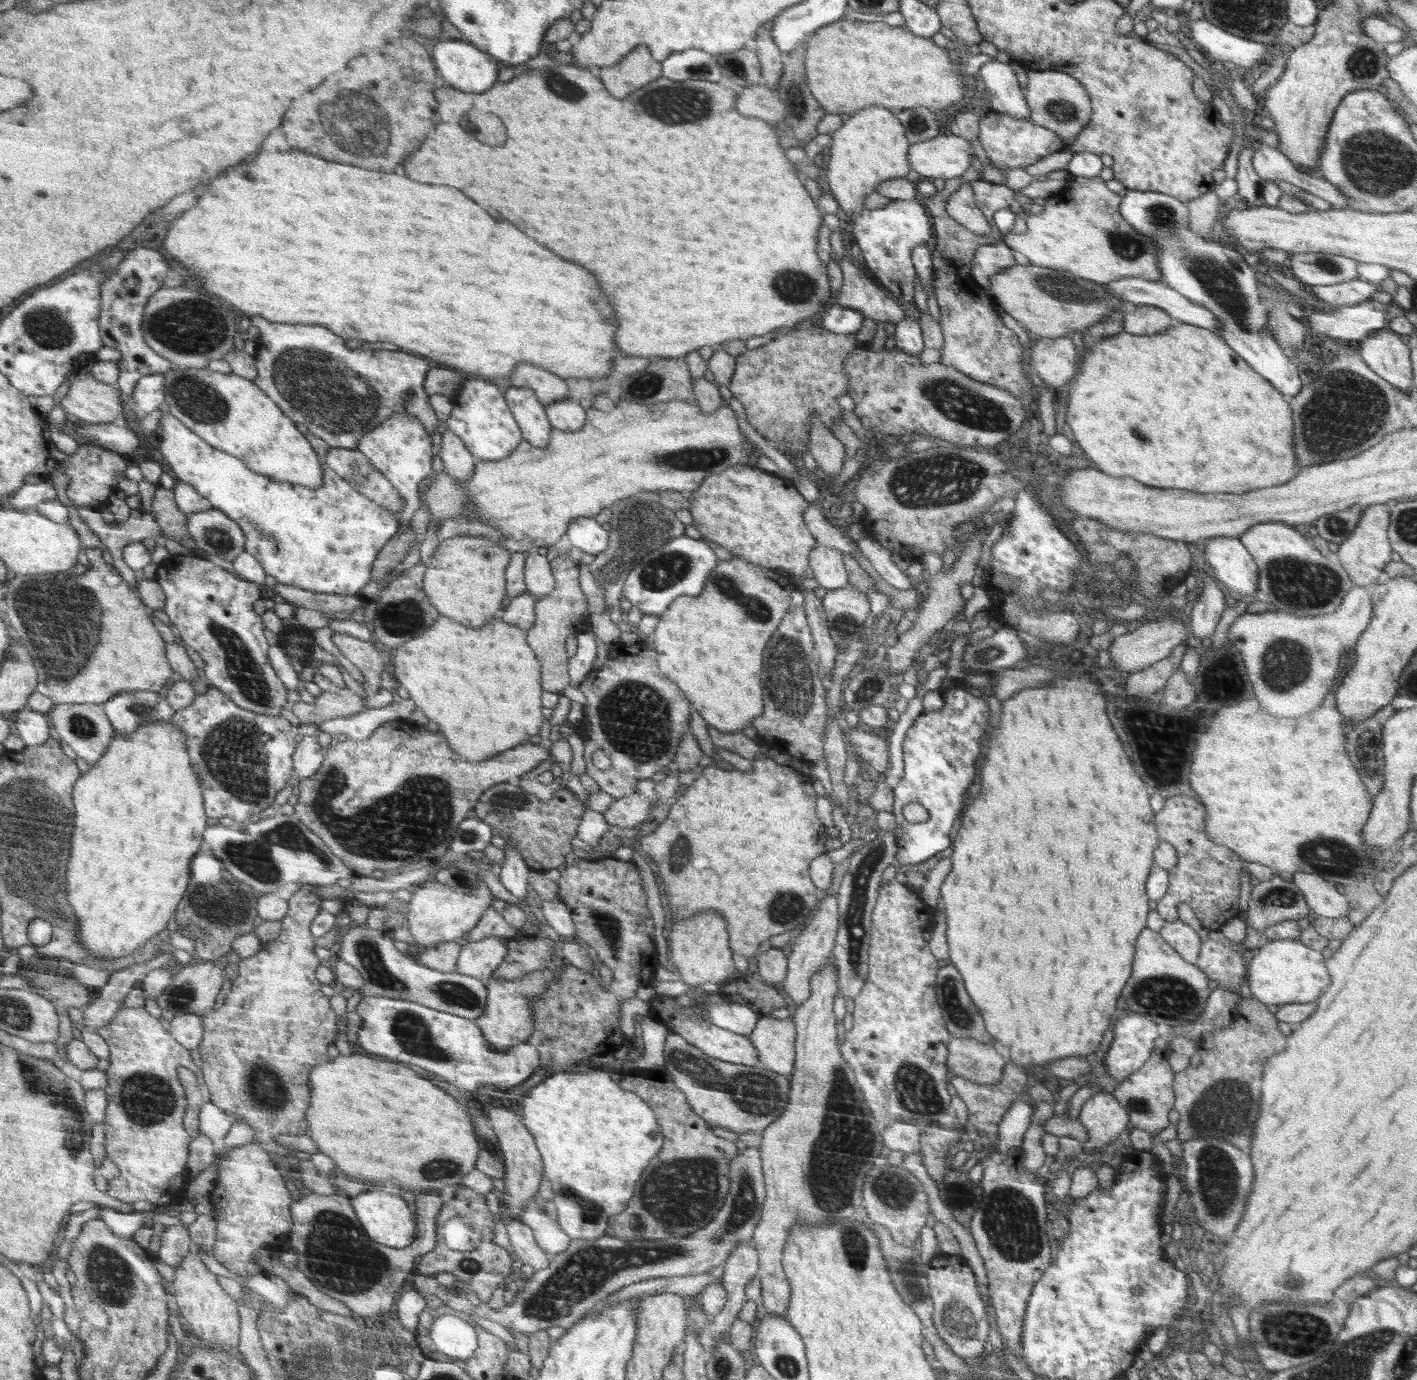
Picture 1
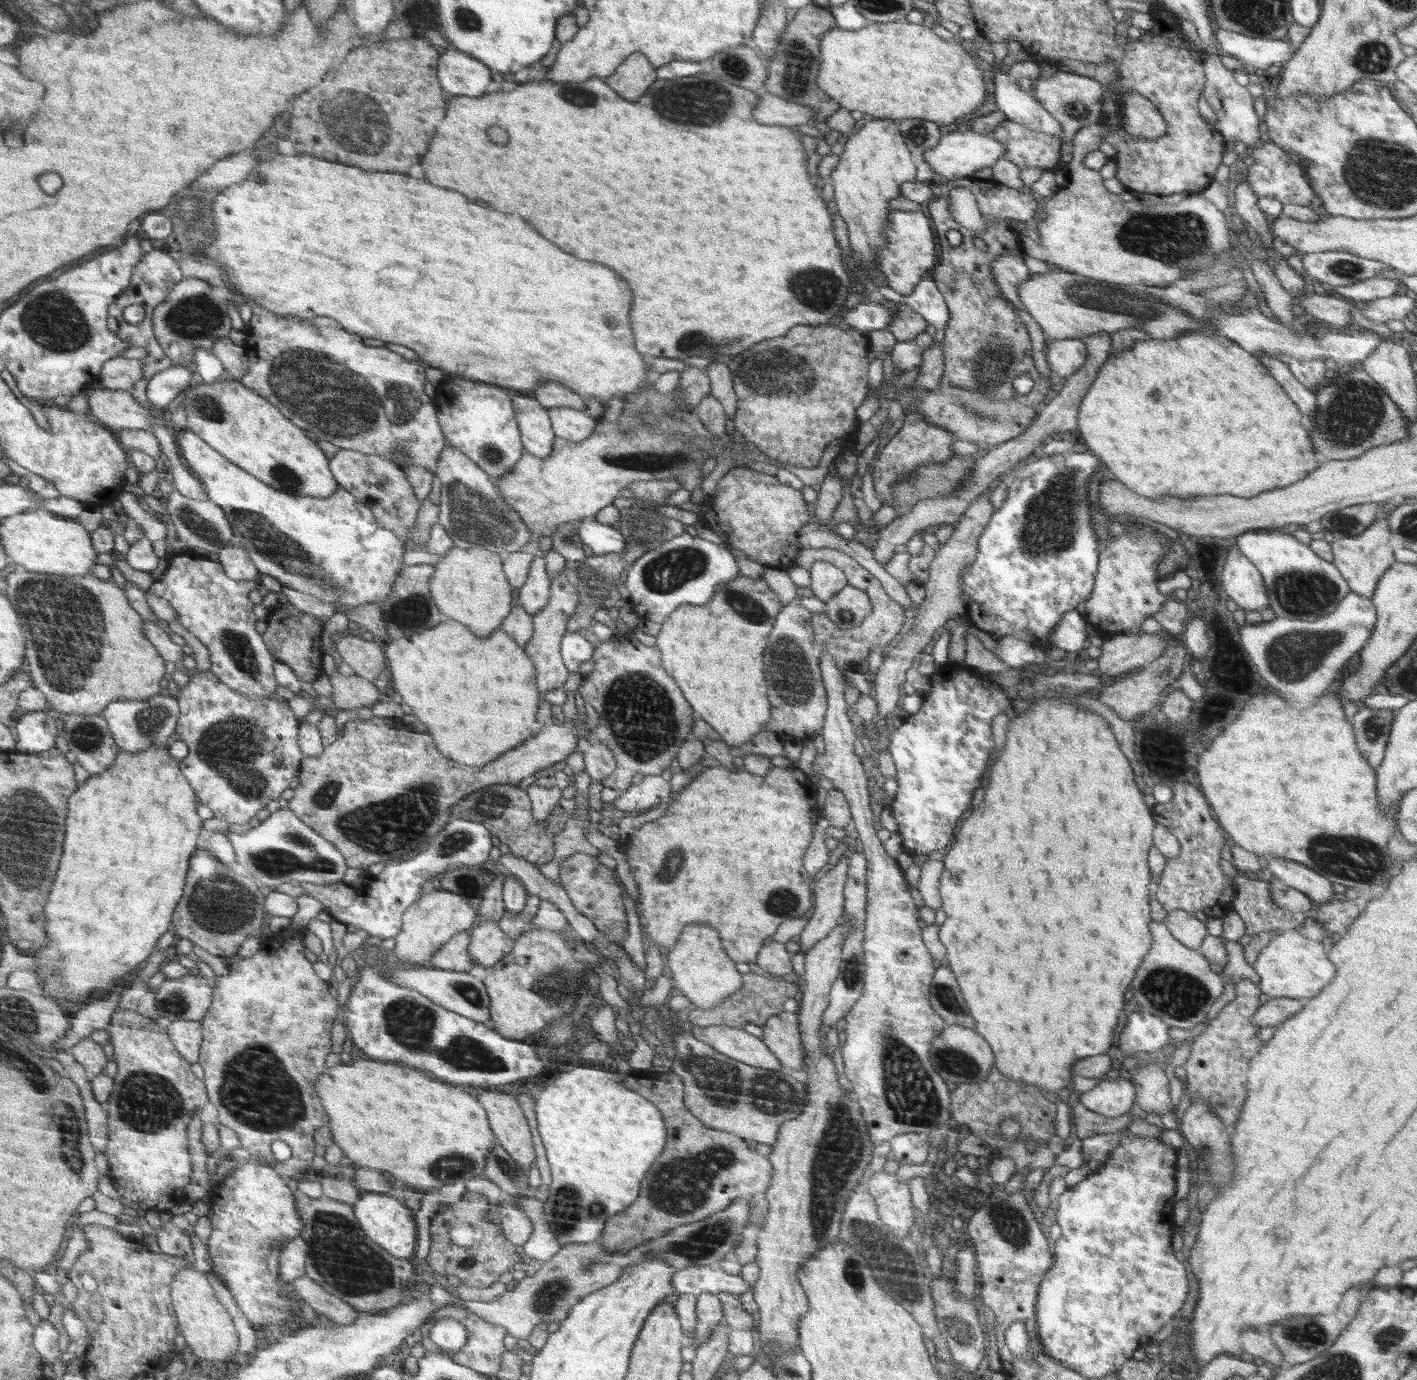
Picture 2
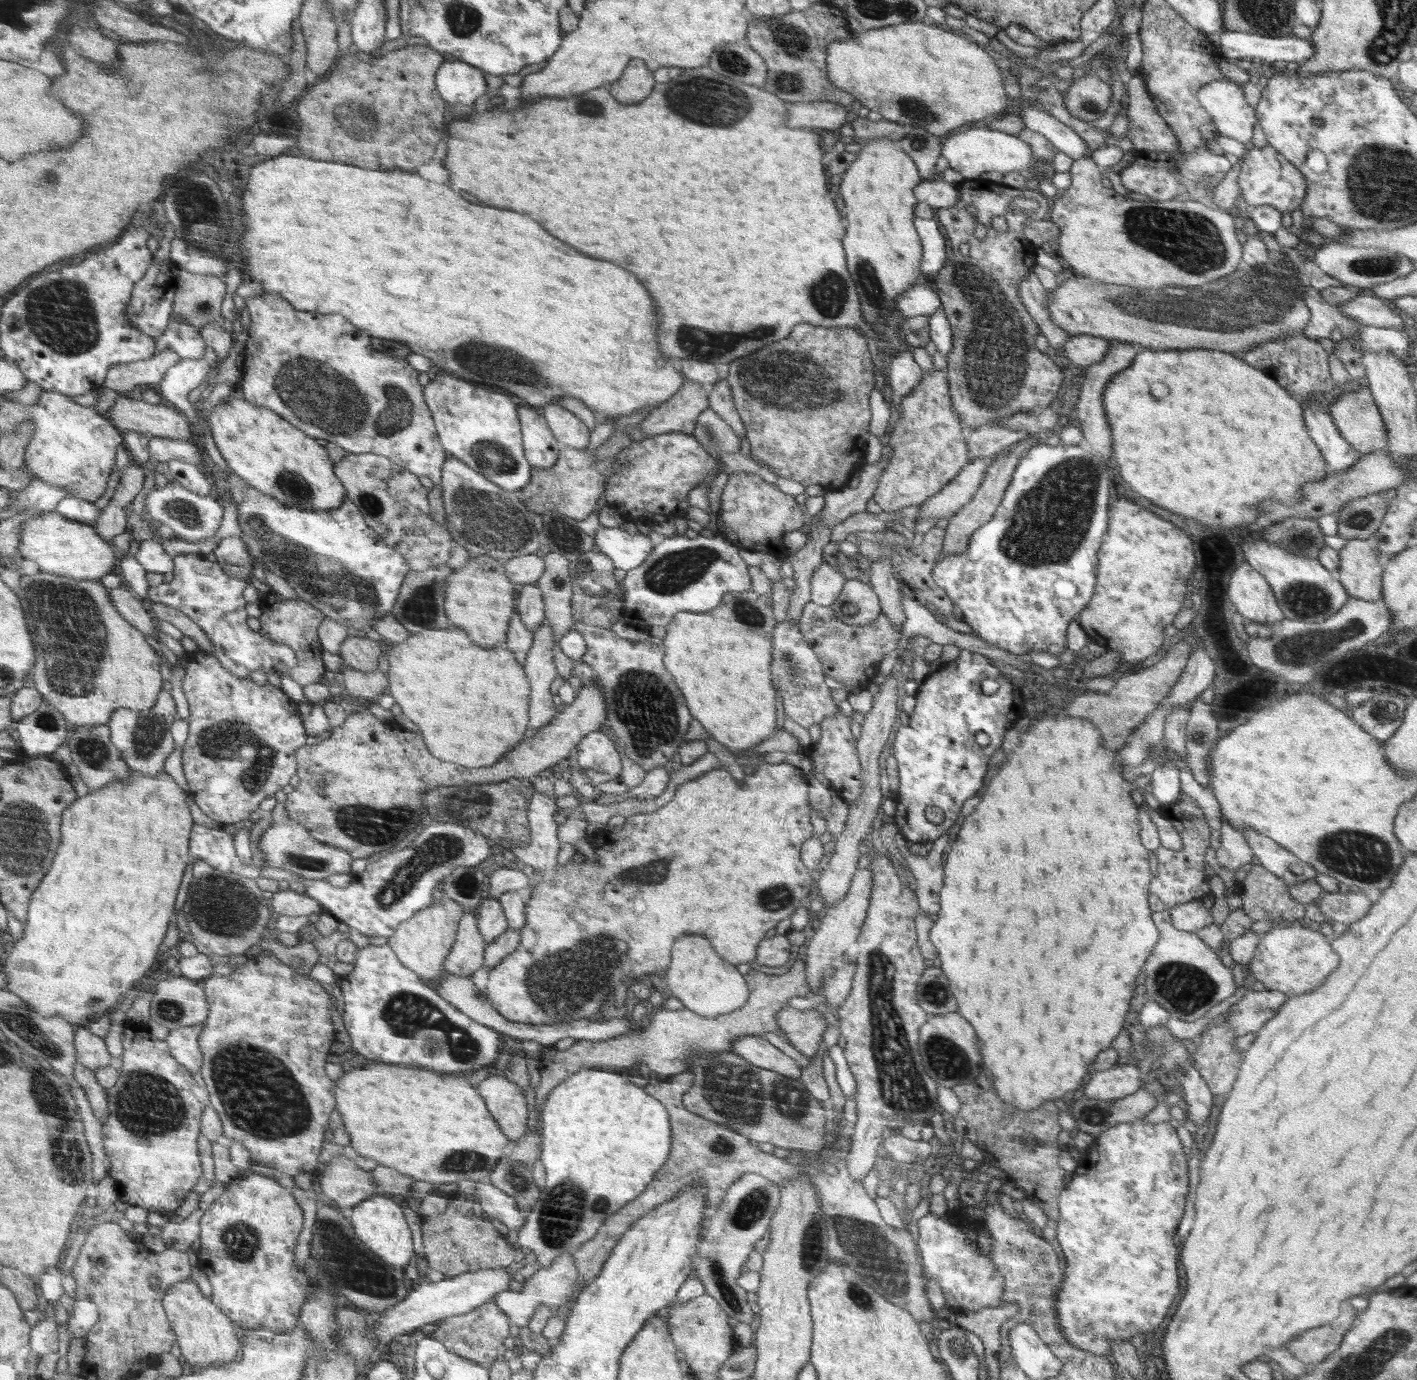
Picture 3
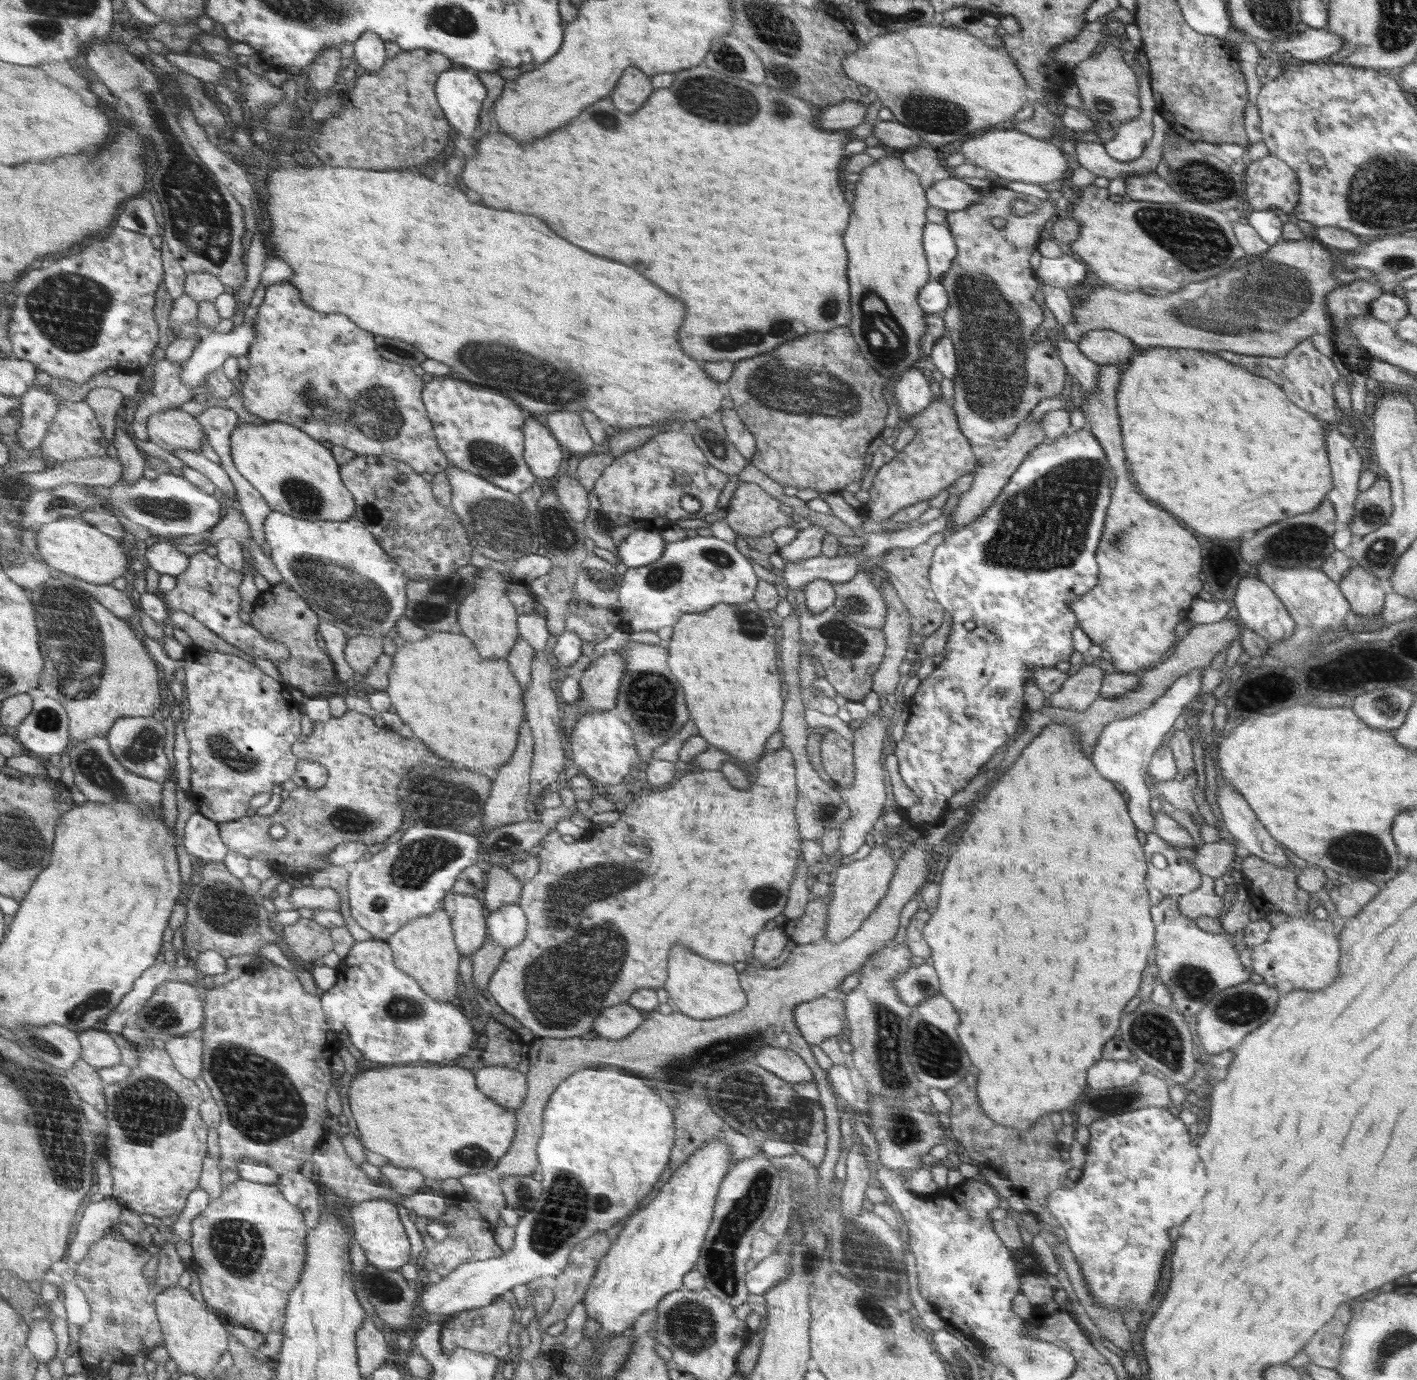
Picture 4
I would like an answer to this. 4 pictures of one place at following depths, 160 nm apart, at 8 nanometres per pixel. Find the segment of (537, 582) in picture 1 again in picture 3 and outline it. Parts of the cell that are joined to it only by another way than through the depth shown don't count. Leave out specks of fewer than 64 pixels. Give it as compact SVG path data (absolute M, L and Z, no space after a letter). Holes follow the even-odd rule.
M536 583L521 586L516 608L522 622L531 632L541 626L543 620L546 619L545 606L542 591Z

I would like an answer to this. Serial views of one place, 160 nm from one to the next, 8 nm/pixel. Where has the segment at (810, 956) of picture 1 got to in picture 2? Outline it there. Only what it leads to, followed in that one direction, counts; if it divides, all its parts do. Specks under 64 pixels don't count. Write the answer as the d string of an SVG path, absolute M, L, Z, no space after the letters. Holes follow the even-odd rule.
M849 853L843 855L842 859L830 869L822 879L818 880L817 892L816 892L816 906L814 906L813 914L808 918L808 923L802 930L801 934L797 937L800 948L796 954L791 955L791 961L793 964L794 974L798 976L805 976L805 957L807 952L813 946L816 946L822 940L825 940L829 933L842 920L845 913L845 882L848 880L849 870Z

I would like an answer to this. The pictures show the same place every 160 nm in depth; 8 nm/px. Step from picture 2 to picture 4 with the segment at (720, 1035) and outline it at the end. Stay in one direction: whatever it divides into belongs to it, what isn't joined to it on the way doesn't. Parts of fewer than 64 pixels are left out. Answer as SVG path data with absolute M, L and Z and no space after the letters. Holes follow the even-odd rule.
M762 1046L753 1061L765 1067L766 1070L773 1071L775 1075L790 1084L807 1083L814 1080L812 1071L804 1063L801 1055L790 1049Z

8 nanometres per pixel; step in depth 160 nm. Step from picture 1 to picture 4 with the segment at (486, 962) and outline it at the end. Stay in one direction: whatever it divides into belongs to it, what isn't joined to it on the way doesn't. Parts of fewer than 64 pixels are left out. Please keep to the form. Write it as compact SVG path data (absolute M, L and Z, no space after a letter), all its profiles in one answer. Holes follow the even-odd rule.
M494 865L486 873L486 882L483 904L485 913L490 914L503 905L514 903L521 896L525 880L510 874L504 866Z

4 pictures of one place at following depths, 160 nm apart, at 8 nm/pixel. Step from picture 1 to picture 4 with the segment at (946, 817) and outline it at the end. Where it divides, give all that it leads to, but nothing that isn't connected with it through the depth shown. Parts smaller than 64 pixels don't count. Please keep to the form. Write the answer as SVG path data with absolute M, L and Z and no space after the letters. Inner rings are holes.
M1088 428L1080 432L1074 432L1070 436L1062 435L1055 439L1052 444L1041 443L1030 452L1029 456L1021 462L1020 468L1013 474L1009 484L1005 486L1003 492L999 494L997 500L990 505L985 513L978 517L971 524L958 531L951 531L944 542L938 544L934 549L932 565L929 568L929 581L931 589L936 595L942 608L952 616L952 630L946 643L946 659L942 661L932 674L921 680L916 693L909 700L911 715L905 726L905 733L897 743L890 743L894 750L891 750L897 757L899 774L906 787L919 799L917 804L907 809L906 818L916 829L924 833L928 824L934 824L942 818L946 810L946 800L952 798L956 792L964 790L968 782L976 776L976 770L980 770L982 764L988 762L990 754L994 754L1000 746L1006 744L1006 740L1016 732L1016 726L1022 716L1024 708L1024 683L1033 676L1033 670L1037 668L1052 668L1058 662L1068 661L1070 654L1074 652L1072 648L1072 631L1079 626L1077 615L1074 612L1073 603L1080 600L1080 597L1093 589L1098 582L1098 564L1094 560L1096 556L1096 546L1102 536L1102 526L1106 518L1106 508L1110 502L1110 482L1109 462L1106 462L1107 455L1104 447L1097 441L1096 435Z

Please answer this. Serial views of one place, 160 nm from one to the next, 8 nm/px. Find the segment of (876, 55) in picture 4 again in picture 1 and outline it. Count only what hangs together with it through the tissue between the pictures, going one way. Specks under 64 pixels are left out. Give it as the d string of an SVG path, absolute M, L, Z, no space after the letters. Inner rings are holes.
M842 16L811 33L805 42L805 81L825 114L857 113L867 106L885 106L891 111L923 106L941 111L964 99L964 76L952 70L952 58L946 48L938 48L930 37L922 38L904 25L892 27L883 22L851 21Z

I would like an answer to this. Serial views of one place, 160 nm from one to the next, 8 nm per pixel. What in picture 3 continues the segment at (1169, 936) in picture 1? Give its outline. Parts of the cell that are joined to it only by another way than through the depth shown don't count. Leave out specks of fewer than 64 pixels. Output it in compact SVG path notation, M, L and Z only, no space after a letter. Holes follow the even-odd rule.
M1200 899L1170 908L1169 915L1172 924L1186 932L1197 932L1213 923L1211 911L1204 908Z

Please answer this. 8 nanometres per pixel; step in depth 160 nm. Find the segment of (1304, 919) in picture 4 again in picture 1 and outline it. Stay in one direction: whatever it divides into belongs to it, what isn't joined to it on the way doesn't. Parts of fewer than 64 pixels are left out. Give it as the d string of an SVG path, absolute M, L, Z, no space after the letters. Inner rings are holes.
M1293 938L1264 943L1249 956L1248 972L1250 992L1256 1000L1265 1005L1317 1001L1322 991L1332 981L1322 953L1306 947L1301 939Z

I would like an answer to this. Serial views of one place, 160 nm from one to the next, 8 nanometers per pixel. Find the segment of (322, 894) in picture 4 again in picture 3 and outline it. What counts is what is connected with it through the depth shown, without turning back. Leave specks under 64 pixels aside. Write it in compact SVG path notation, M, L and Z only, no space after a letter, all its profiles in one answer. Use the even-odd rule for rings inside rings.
M280 888L276 894L270 895L270 908L273 912L284 916L309 916L310 914L321 914L324 906L318 901L308 897L306 894L298 894L293 889Z

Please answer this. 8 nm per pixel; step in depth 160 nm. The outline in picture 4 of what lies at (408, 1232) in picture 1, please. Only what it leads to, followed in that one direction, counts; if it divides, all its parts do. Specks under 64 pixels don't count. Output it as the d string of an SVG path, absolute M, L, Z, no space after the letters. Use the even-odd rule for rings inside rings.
M372 1199L355 1203L350 1209L350 1218L352 1218L354 1239L358 1241L372 1266L376 1266L380 1272L394 1272L408 1262L410 1242L404 1232L404 1226L398 1218L398 1210L392 1202L384 1199Z

